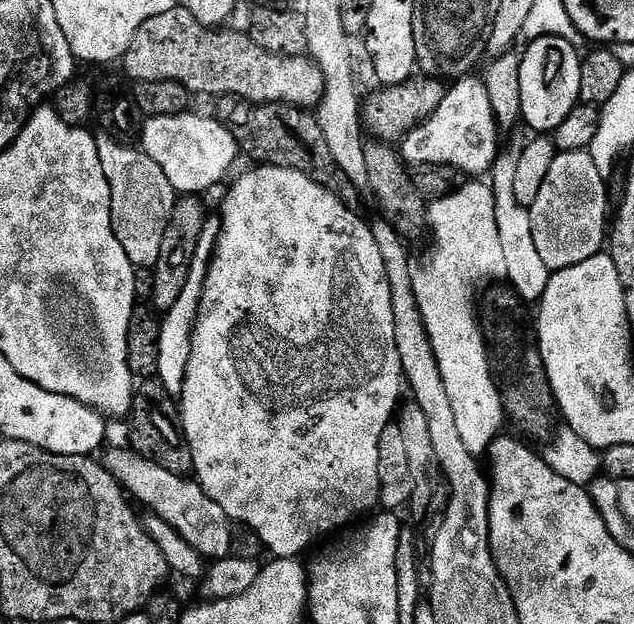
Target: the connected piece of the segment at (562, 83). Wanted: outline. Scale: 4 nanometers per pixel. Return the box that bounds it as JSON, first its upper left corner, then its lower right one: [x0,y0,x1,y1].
[521,40,582,132]

